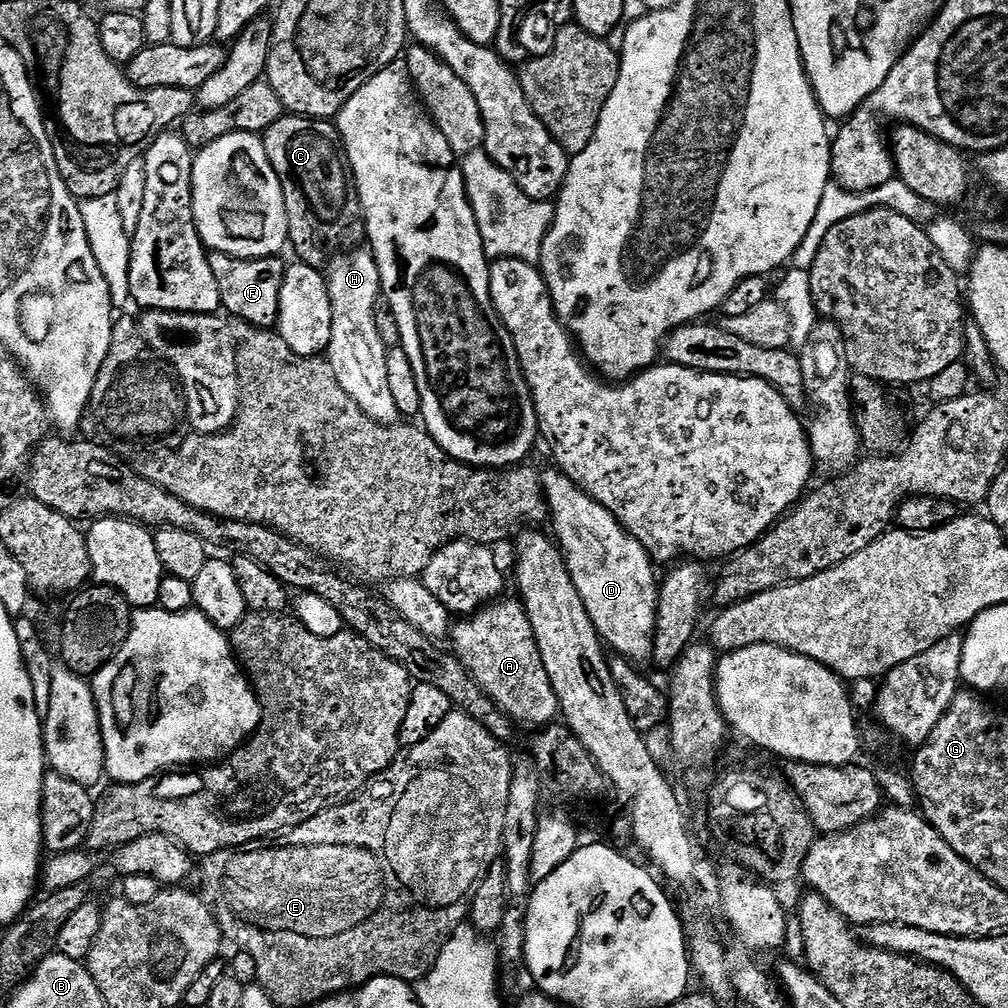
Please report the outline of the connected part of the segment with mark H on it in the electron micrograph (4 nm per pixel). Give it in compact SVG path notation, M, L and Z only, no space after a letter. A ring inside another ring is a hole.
M367 247L334 256L326 266L331 300L331 340L326 349L326 359L334 370L338 384L350 398L354 398L368 417L380 424L395 425L401 415L391 397L390 382L387 381L387 348L378 337L374 323L373 310L382 294L377 262Z

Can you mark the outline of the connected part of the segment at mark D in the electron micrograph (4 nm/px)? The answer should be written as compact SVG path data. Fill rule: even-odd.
M551 470L540 476L540 487L544 499L548 502L550 525L556 531L555 543L564 554L570 574L574 578L574 586L578 586L578 594L582 594L582 602L590 614L601 641L613 653L625 660L639 662L652 656L652 638L656 634L656 601L658 599L658 576L652 573L654 561L648 551L636 541L630 533L619 524L593 496L588 496L564 472Z

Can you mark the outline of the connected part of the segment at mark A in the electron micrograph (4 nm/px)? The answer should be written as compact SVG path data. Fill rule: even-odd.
M517 599L490 602L473 616L455 621L449 631L451 649L479 686L515 723L547 727L559 715L557 695L538 650L533 626Z

